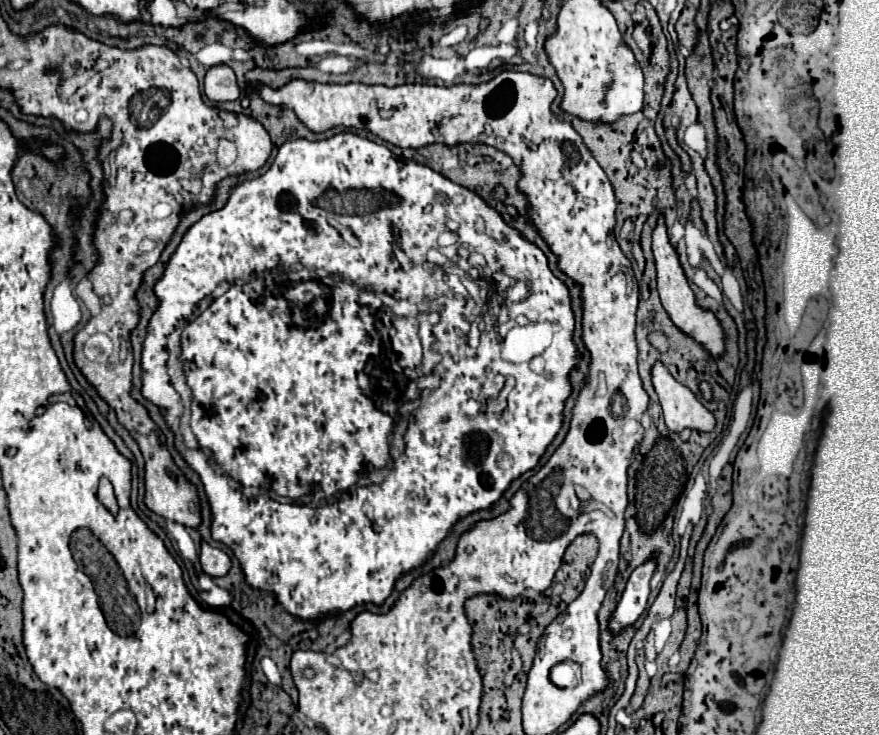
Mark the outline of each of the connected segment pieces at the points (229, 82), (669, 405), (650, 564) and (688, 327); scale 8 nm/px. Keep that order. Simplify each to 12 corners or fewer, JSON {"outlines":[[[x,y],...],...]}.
{"outlines":[[[225,64],[208,70],[204,91],[216,103],[243,94],[233,70]],[[661,361],[652,386],[670,432],[712,432],[716,418]],[[658,552],[630,574],[612,632],[632,626],[646,610]],[[664,218],[652,234],[658,292],[672,322],[712,356],[724,332],[694,292],[668,242]]]}

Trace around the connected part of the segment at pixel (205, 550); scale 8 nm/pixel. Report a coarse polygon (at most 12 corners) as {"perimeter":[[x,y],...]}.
{"perimeter":[[202,542],[200,566],[218,578],[228,574],[230,558],[220,548]]}

